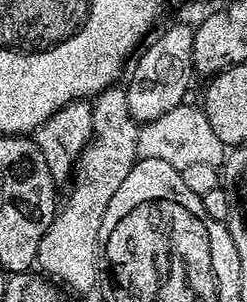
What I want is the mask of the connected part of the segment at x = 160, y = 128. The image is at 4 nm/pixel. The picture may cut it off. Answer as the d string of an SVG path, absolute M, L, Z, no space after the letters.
M184 103L174 110L169 110L159 119L142 124L137 131L138 158L163 159L163 163L171 163L181 170L191 163L207 163L216 167L224 166L227 146L215 135L211 123L207 119L204 108Z

